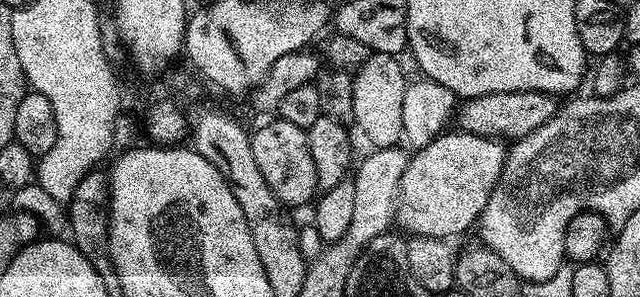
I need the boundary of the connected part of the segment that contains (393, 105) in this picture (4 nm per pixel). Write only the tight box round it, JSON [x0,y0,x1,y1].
[350,53,409,149]

